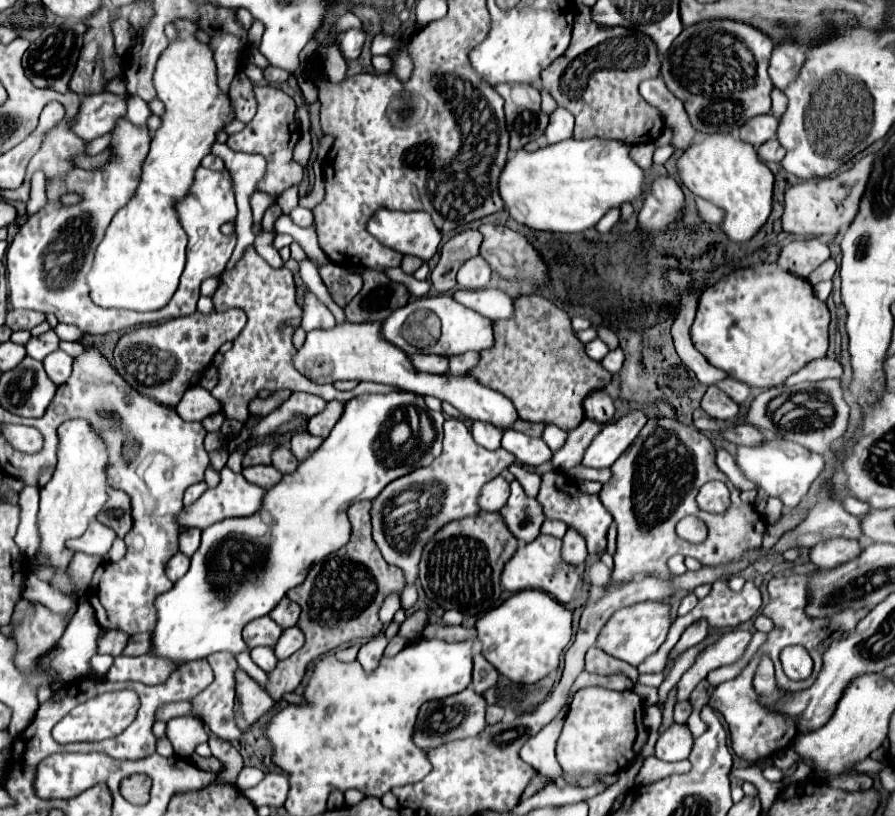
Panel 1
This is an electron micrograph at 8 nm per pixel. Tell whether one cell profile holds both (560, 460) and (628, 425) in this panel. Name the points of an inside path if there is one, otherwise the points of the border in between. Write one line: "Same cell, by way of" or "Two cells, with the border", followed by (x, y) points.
Two cells, with the border (580, 465), (587, 446), (602, 430), (602, 425)

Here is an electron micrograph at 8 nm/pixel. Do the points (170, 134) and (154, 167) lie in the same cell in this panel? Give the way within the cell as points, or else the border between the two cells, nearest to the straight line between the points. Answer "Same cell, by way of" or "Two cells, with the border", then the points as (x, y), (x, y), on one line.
Same cell, by way of (166, 152)

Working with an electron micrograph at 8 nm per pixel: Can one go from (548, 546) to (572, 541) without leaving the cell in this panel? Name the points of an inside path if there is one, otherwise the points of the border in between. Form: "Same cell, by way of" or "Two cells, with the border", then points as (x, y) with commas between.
Two cells, with the border (562, 539), (562, 557), (565, 559), (565, 562), (568, 562), (570, 565), (573, 566), (581, 567)

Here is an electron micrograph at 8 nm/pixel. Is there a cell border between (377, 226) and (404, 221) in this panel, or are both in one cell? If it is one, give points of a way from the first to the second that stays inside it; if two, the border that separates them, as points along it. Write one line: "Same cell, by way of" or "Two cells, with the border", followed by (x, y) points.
Same cell, by way of (398, 233)

